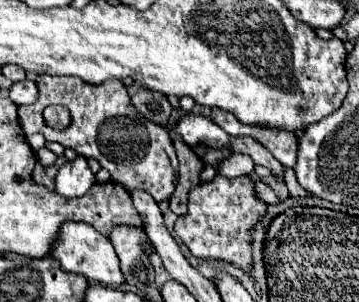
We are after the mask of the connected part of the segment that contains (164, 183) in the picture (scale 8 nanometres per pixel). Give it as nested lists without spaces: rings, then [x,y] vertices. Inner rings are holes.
[[[38,75],[36,85],[40,91],[38,101],[26,107],[18,107],[18,119],[26,135],[42,133],[46,141],[56,141],[62,147],[72,147],[86,159],[94,157],[104,169],[110,171],[112,181],[124,185],[126,189],[144,189],[158,203],[172,195],[178,173],[172,167],[172,159],[168,155],[172,149],[168,129],[142,117],[142,113],[132,105],[122,81],[112,79],[102,85],[88,85],[82,83],[82,79],[74,77]],[[48,103],[60,103],[70,109],[72,123],[68,129],[54,131],[44,123],[42,111]]]

